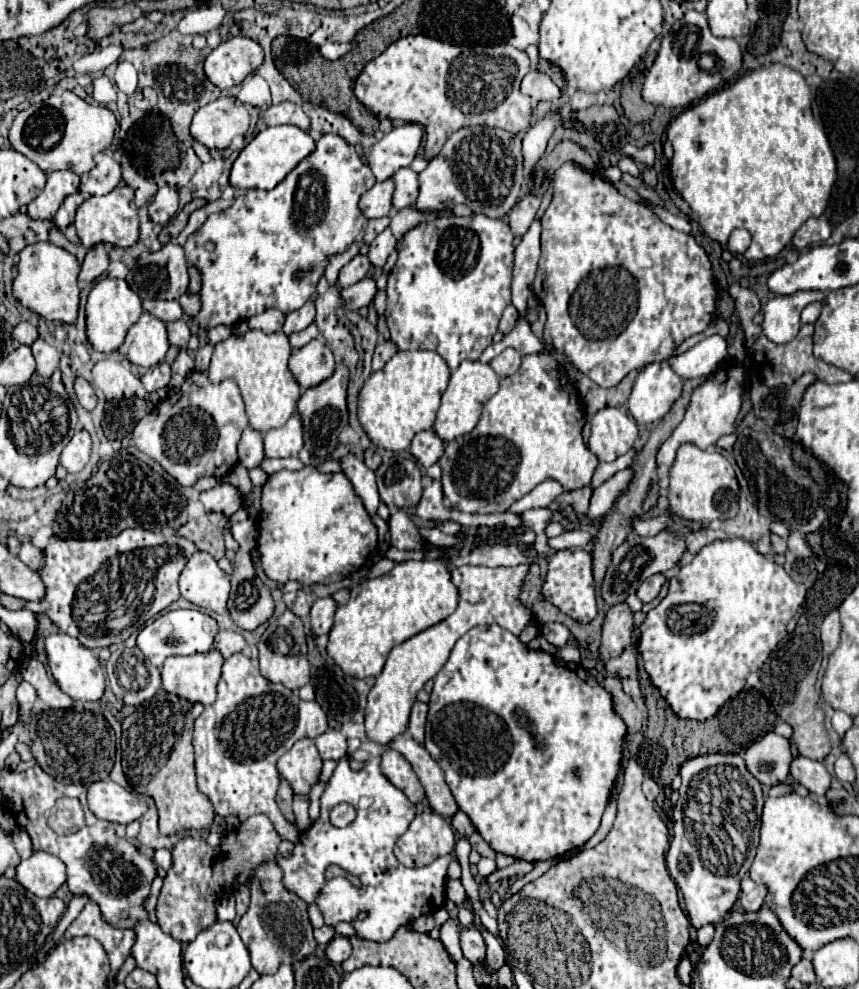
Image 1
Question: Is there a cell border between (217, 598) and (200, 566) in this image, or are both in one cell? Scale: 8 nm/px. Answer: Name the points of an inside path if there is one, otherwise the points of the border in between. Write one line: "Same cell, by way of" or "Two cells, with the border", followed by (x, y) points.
Same cell, by way of (209, 583)

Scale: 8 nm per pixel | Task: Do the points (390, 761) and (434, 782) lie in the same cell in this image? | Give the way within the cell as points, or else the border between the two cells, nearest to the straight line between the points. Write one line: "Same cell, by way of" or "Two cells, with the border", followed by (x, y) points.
Two cells, with the border (386, 748), (392, 748), (407, 758), (415, 774), (419, 777), (421, 786), (424, 788), (426, 794), (425, 802)

